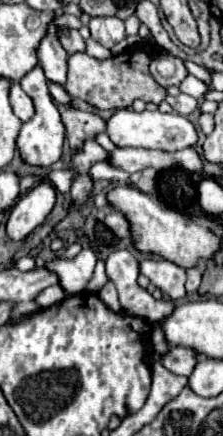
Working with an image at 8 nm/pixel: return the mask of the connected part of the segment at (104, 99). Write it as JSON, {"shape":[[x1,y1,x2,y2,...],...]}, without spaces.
{"shape":[[139,47,139,57,135,55,135,51,125,51,121,55,105,59,105,61,89,57,87,53,69,55,65,91,71,97,83,99,97,109,109,109,109,111,121,109,121,107,131,107,131,103,135,99,143,99,145,103,153,101,159,105,167,93,159,83,155,83,155,79,149,73,149,61,153,57,157,57,157,51,151,49,151,53,149,53,145,47]]}

